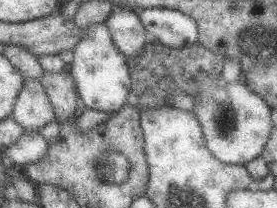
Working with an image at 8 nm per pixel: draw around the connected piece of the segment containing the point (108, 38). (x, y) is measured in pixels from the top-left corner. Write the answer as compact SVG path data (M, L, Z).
M95 23L86 27L87 34L75 49L74 62L69 70L78 82L84 109L100 112L116 112L127 104L128 94L132 91L132 71L128 57L117 48L112 33L104 23Z

